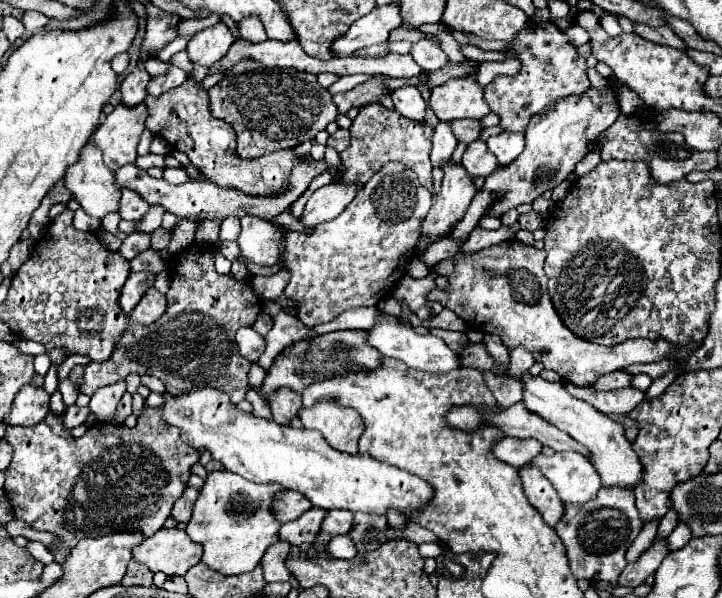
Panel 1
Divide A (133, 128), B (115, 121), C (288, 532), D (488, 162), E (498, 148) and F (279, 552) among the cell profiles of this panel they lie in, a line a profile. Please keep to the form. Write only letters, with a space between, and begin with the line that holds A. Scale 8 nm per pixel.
A B
C
D
E
F

